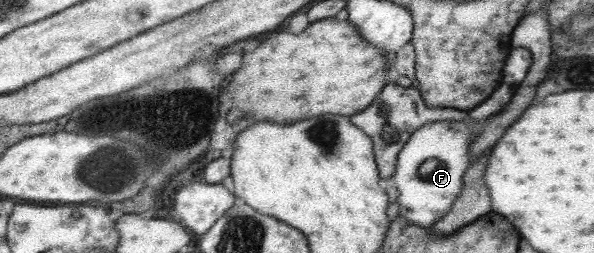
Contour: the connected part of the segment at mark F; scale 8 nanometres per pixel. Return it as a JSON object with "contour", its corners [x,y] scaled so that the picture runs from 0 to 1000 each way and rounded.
{"contour":[[[763,478],[722,482],[707,498],[670,601],[665,680],[657,711],[668,751],[672,846],[699,893],[726,897],[761,822],[774,775],[781,684],[791,652],[795,553],[803,498]]]}

